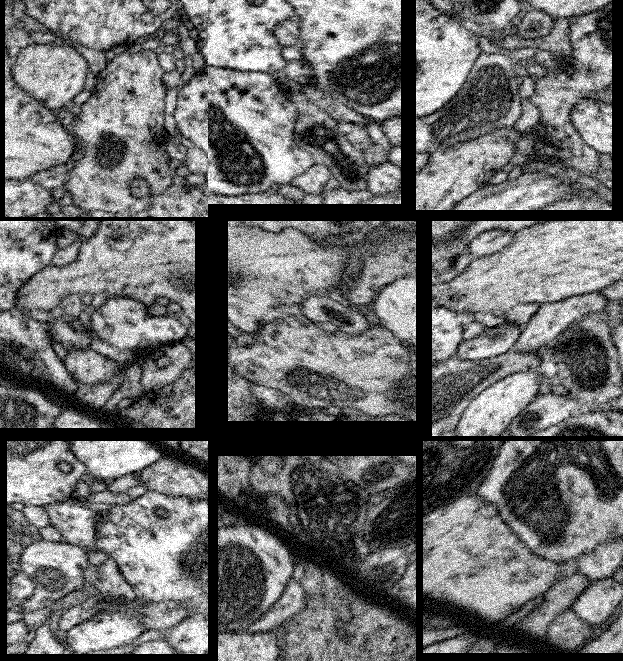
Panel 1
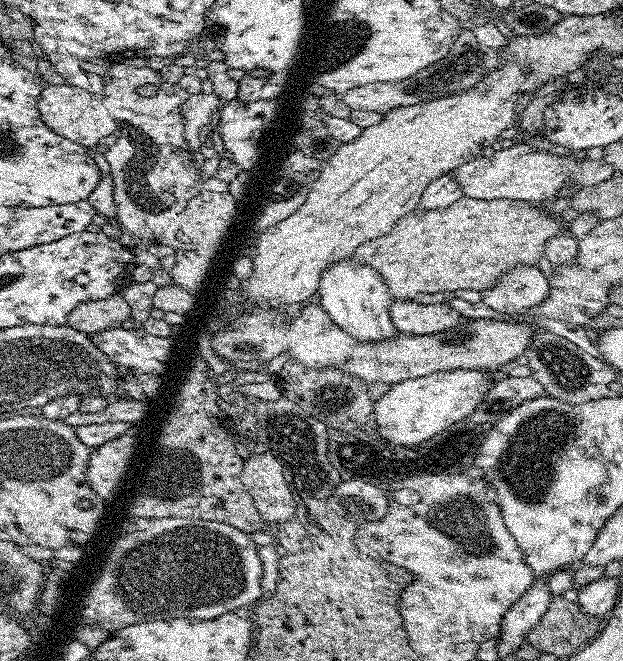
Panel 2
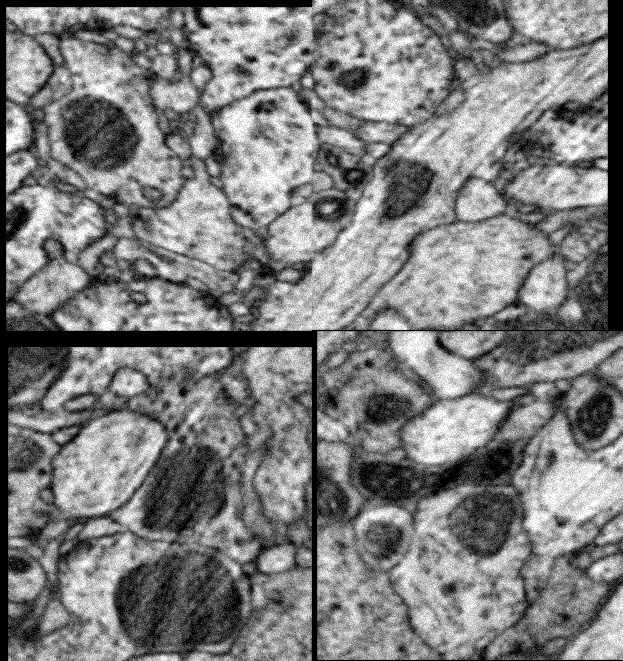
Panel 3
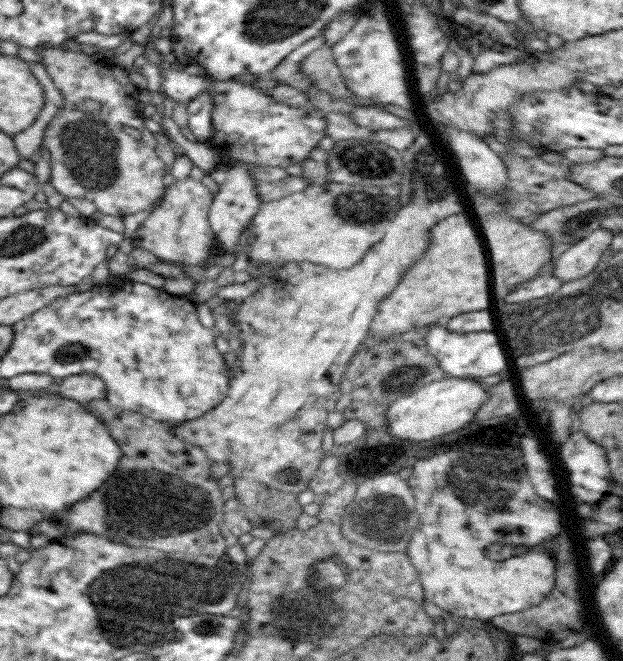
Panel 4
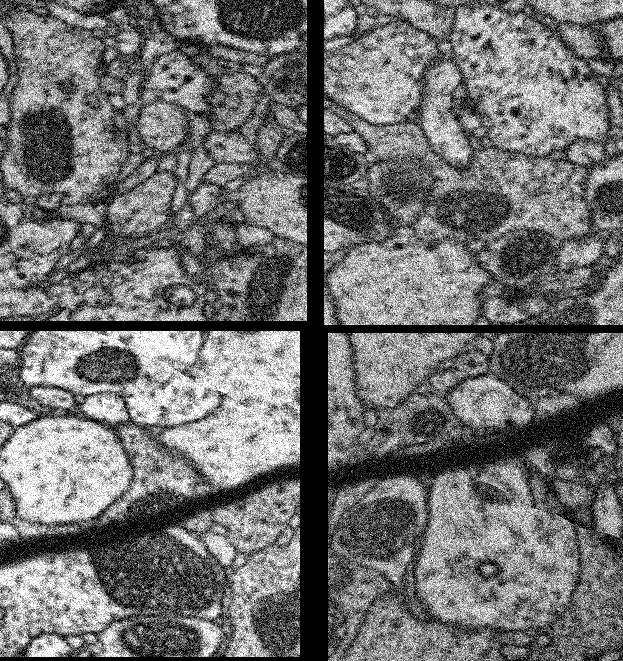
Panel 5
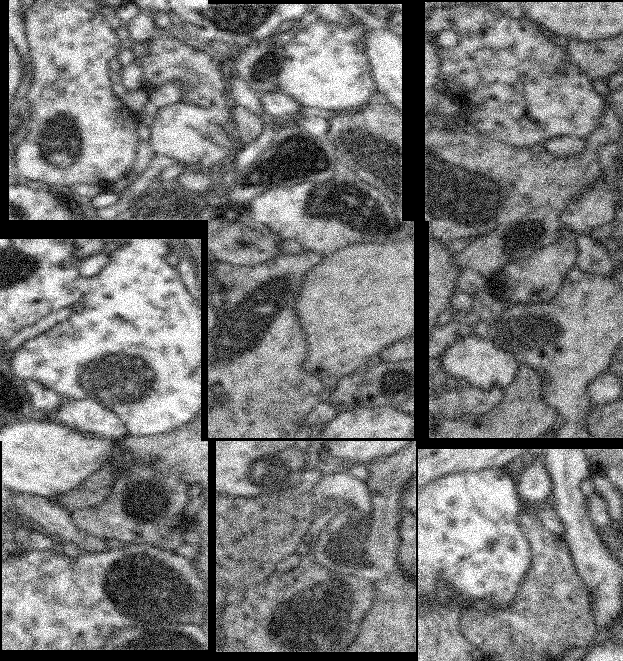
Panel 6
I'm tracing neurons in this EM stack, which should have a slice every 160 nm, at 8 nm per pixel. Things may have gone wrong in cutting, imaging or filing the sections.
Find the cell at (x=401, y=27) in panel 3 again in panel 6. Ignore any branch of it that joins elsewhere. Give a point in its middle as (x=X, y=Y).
(x=324, y=66)

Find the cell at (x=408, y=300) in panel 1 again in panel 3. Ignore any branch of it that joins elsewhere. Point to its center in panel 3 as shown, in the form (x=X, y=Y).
(x=412, y=338)

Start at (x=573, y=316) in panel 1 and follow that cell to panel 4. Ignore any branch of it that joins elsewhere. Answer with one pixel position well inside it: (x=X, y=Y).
(x=578, y=261)

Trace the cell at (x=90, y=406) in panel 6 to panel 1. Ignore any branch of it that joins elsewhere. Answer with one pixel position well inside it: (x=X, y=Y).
(x=88, y=367)

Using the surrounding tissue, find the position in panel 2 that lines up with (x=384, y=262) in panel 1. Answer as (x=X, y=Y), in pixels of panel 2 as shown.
(x=325, y=226)

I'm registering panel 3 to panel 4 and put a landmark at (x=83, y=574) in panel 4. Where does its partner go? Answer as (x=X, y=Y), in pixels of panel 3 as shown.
(x=102, y=571)

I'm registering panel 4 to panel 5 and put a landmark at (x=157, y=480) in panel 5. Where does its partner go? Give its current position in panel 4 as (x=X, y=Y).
(x=130, y=466)

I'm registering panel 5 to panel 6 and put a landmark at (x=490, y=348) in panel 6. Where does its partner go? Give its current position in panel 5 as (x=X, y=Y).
(x=503, y=381)

